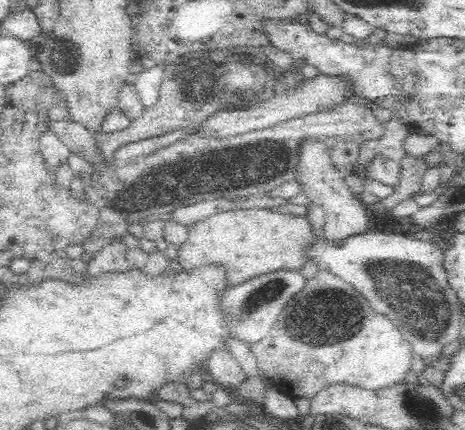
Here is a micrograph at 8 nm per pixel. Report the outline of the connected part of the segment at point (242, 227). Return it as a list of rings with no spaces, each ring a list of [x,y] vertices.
[[[236,209],[213,214],[188,227],[188,238],[178,247],[181,268],[190,270],[200,264],[220,262],[228,268],[230,284],[266,274],[268,270],[301,269],[311,260],[311,250],[318,241],[310,218],[271,209]]]

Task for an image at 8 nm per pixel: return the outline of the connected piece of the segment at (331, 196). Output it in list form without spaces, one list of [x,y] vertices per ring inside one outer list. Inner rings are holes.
[[[306,141],[303,144],[301,157],[297,166],[297,179],[302,185],[302,195],[309,203],[322,208],[324,216],[324,236],[326,241],[334,245],[349,238],[356,238],[366,234],[374,228],[372,215],[365,204],[355,197],[344,183],[344,172],[337,171],[330,163],[326,151],[318,141]]]

